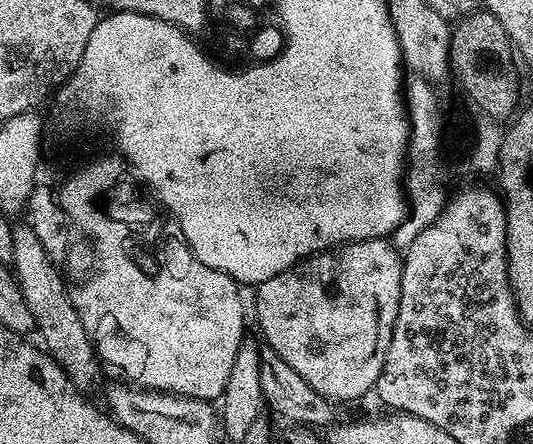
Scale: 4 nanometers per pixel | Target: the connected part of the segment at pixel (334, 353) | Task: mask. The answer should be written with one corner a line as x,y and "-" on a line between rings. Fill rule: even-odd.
388,239
354,241
323,253
303,258
286,271
255,286
256,321
264,332
267,348
272,349
310,387
333,403
352,401
376,384
390,347
400,306
402,257

